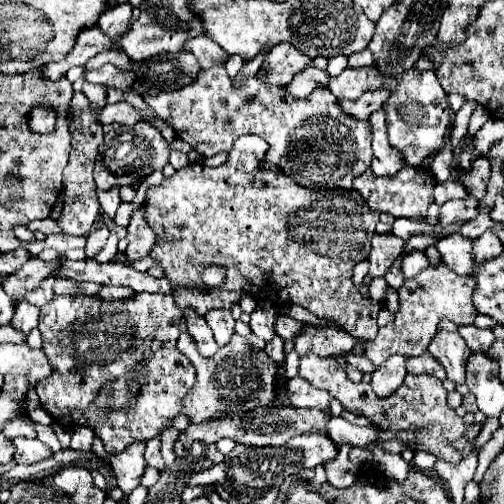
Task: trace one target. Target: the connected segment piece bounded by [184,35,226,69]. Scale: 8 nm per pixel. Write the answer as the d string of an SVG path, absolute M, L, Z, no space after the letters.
M204 35L190 39L184 45L184 51L192 53L198 59L202 69L208 69L208 65L212 65L212 61L220 61L226 57L224 49L220 49L220 45L216 45L214 41L208 41L208 37L204 37Z

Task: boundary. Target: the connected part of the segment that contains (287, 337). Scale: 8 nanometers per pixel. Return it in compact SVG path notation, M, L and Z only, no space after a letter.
M280 315L274 329L276 329L276 333L278 333L284 341L292 341L292 339L296 339L296 337L304 331L304 327L306 327L304 321L296 321L296 319L288 317L288 315Z

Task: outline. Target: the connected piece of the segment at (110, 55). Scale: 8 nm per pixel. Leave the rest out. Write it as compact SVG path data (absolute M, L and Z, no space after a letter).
M102 51L102 53L98 53L96 57L92 57L92 59L86 63L86 69L88 69L88 71L90 71L90 69L98 69L98 67L102 67L104 63L112 63L112 65L122 67L122 69L130 69L130 67L132 67L132 63L130 63L130 59L128 59L126 53L122 53L122 51Z

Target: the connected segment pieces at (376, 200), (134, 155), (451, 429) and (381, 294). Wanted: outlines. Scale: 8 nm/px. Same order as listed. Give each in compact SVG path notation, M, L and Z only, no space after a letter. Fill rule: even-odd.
M408 165L392 177L378 177L372 173L372 169L366 169L362 175L354 177L354 189L366 199L366 203L372 211L390 213L394 217L406 217L414 223L426 221L426 209L434 201L434 197L432 197L434 185L436 185L436 179L426 167L416 169Z
M138 121L132 127L122 125L118 131L108 131L104 141L100 143L100 153L96 157L96 169L94 169L94 181L98 185L98 189L110 189L114 185L122 187L122 185L132 185L134 181L138 181L138 177L150 175L152 171L164 169L164 165L170 163L170 153L172 151L184 151L188 153L192 147L182 141L182 139L174 139L172 143L168 143L162 133L158 129L154 129L152 125ZM124 147L132 147L132 151L128 155L124 155Z
M314 353L304 355L300 359L298 375L302 375L308 383L312 383L318 389L328 391L332 397L336 397L348 411L352 413L362 413L368 419L374 421L374 426L383 431L402 431L398 433L400 441L416 443L416 451L428 451L434 453L438 459L458 463L462 457L458 451L450 447L454 439L460 435L466 435L468 439L474 439L480 433L480 425L464 425L462 417L456 415L454 409L448 407L446 403L446 389L442 387L436 377L430 375L406 375L402 385L388 397L388 399L378 399L368 383L354 383L348 379L346 371L334 361L334 357L316 357ZM412 427L418 427L420 433L412 433Z
M372 279L370 283L370 299L374 305L386 305L386 291L388 291L388 283L386 279Z

